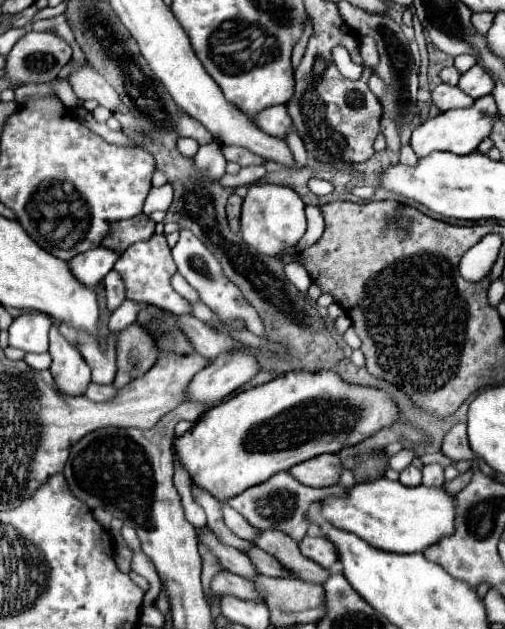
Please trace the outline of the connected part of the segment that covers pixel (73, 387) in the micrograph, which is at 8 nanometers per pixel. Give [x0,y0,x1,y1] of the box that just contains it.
[49,325,91,395]

